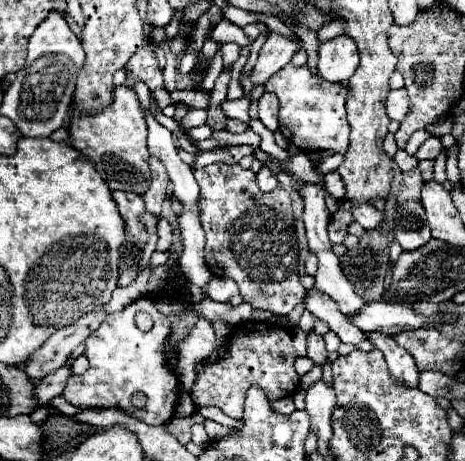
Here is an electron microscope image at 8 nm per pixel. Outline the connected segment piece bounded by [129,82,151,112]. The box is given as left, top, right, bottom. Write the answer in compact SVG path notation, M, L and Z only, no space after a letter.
M131 82L132 84L129 84L129 86L134 89L134 91L137 93L138 99L141 103L141 106L144 110L150 111L149 109L149 100L150 100L150 91L147 86L145 86L145 83L142 82Z

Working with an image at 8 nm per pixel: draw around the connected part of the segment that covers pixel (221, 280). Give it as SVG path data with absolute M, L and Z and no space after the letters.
M212 277L206 283L206 295L212 301L222 301L222 303L230 303L230 305L242 303L242 295L238 291L238 285L234 285L234 281L230 281L226 277Z

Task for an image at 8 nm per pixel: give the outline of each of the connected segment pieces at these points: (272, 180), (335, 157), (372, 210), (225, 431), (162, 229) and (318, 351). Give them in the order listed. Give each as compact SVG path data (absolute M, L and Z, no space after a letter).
M262 167L262 169L260 169L260 173L256 175L256 181L258 181L258 187L260 187L264 193L268 193L268 191L272 191L272 189L278 187L276 175L274 175L268 167Z
M326 151L326 153L320 155L320 167L316 171L320 175L326 175L330 171L336 171L342 161L344 161L344 155L342 153L330 153L330 151Z
M360 203L360 205L354 205L352 207L352 217L364 227L364 229L374 229L374 227L378 227L378 223L382 221L382 213L374 207L374 205L370 205L370 203Z
M206 421L204 423L204 429L206 429L206 433L210 435L210 439L212 441L218 441L218 439L222 439L222 437L226 437L226 435L230 435L230 427L224 427L224 425L218 425L218 423L214 423L214 421Z
M160 219L160 223L157 225L158 242L156 245L156 251L166 252L170 249L172 241L174 241L174 233L172 233L172 227L166 219Z
M314 331L308 333L308 357L310 357L316 365L324 365L326 357L328 357L328 351L326 351L326 345L324 345L322 335L316 335Z

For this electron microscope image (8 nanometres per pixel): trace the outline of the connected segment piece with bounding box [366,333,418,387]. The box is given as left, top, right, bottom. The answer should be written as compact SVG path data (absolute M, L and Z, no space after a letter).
M366 333L366 339L384 353L388 369L394 377L400 377L406 381L408 387L416 387L418 385L418 367L414 365L414 359L410 357L410 353L406 353L406 349L398 347L396 341L392 339L392 335L384 335L384 333Z

